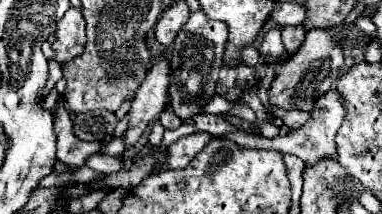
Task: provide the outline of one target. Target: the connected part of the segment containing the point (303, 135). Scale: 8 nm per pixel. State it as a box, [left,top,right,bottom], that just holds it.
[227,89,343,163]

